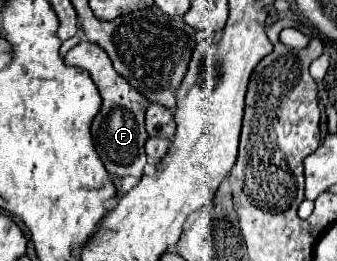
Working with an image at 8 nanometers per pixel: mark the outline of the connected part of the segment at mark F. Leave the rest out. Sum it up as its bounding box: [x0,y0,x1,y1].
[64,42,148,178]

